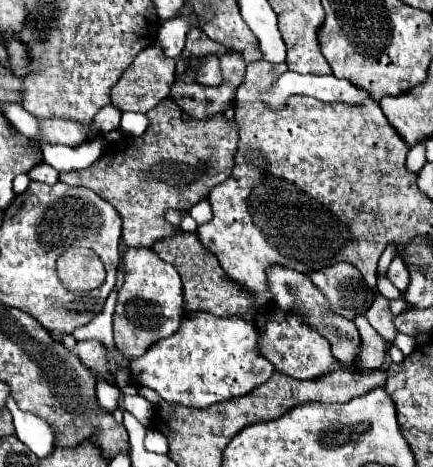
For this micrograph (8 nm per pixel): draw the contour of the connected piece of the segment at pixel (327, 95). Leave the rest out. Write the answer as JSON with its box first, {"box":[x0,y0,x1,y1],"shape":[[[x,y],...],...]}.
{"box":[263,72,371,108],"shape":[[[297,72],[281,74],[275,86],[269,92],[265,92],[263,100],[271,108],[281,108],[283,100],[293,94],[313,96],[321,102],[347,102],[353,106],[361,106],[367,100],[371,100],[369,92],[357,88],[345,78],[335,78],[333,74],[313,76],[313,74],[297,74]]]}

